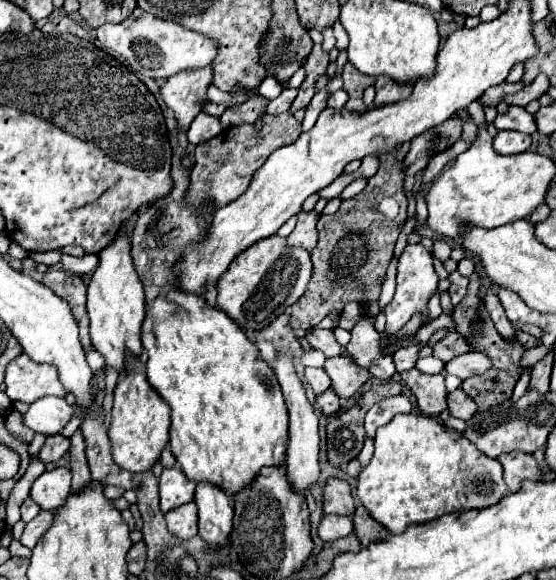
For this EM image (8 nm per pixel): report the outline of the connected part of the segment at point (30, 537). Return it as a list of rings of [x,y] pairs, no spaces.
[[[41,511],[33,521],[27,523],[25,531],[23,531],[23,537],[21,537],[21,543],[25,547],[35,547],[35,541],[53,525],[53,519],[55,519],[55,511]]]

